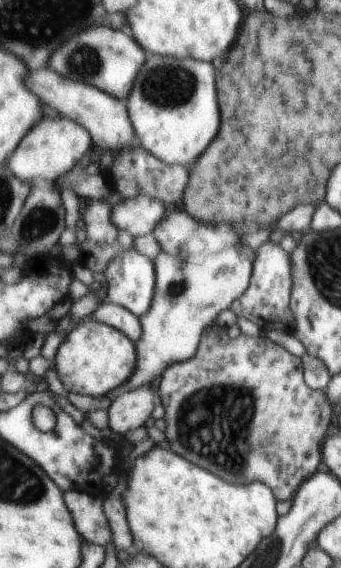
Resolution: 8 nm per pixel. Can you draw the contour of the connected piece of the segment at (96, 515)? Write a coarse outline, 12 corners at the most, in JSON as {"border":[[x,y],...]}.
{"border":[[66,492],[73,527],[84,542],[104,547],[112,539],[102,499]]}

